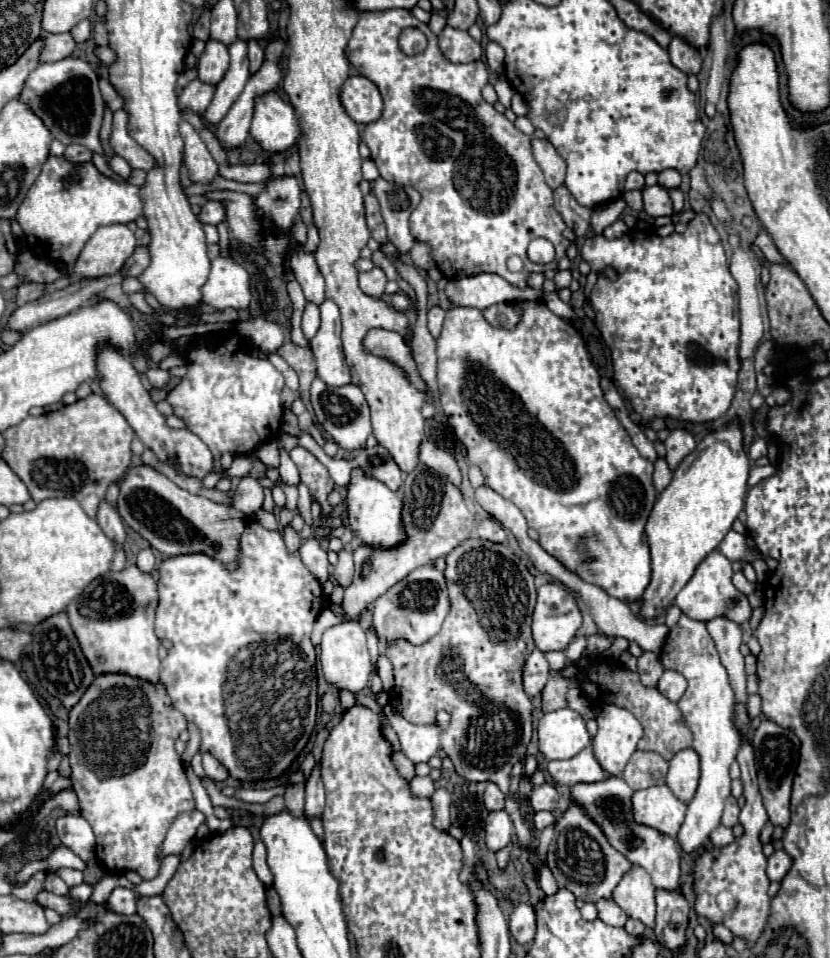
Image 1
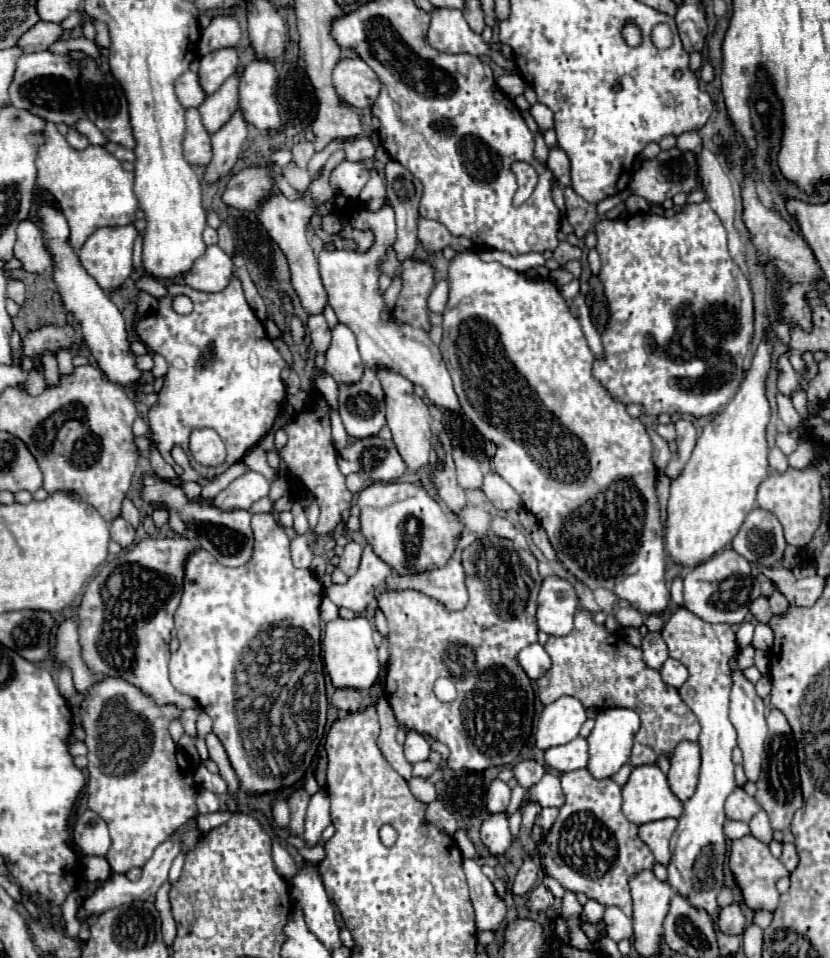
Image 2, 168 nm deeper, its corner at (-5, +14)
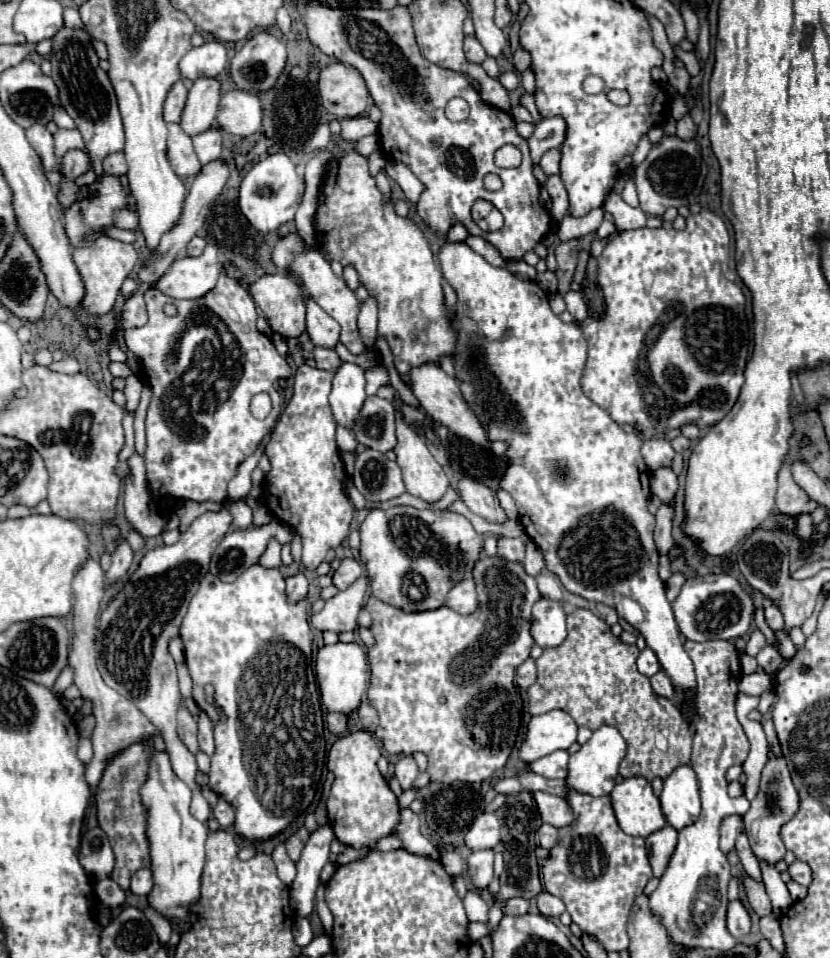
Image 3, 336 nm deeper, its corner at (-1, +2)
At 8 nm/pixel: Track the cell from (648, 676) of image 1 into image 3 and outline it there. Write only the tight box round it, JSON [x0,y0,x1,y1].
[637,647,661,677]

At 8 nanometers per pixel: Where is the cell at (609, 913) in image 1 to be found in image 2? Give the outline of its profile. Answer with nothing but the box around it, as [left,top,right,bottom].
[605,907,633,941]

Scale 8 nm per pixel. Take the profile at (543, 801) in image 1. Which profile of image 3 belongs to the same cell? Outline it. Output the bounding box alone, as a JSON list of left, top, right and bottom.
[533,791,573,827]

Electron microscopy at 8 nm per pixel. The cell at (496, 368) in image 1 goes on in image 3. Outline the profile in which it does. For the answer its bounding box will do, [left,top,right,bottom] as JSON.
[439,243,695,697]

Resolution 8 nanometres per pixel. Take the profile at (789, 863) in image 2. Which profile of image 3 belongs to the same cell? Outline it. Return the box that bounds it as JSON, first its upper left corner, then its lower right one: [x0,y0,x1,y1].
[787,861,811,885]

